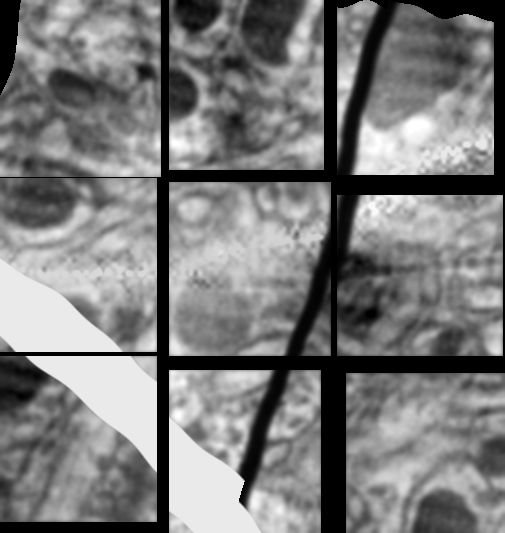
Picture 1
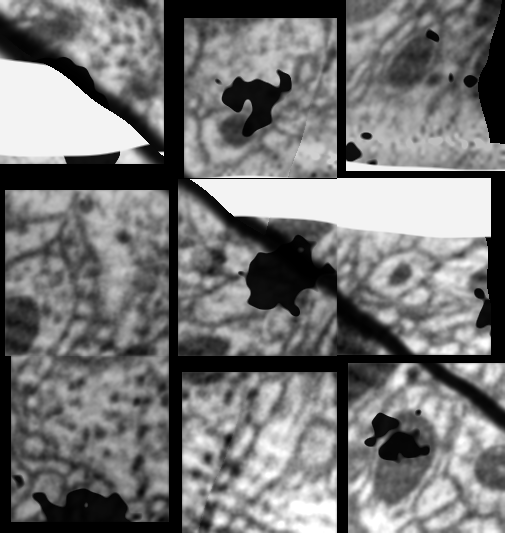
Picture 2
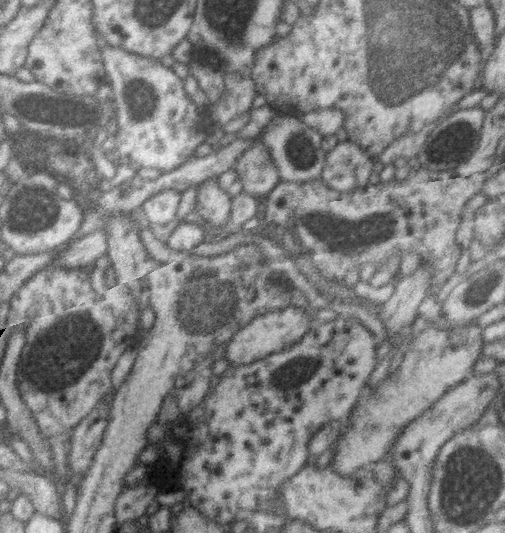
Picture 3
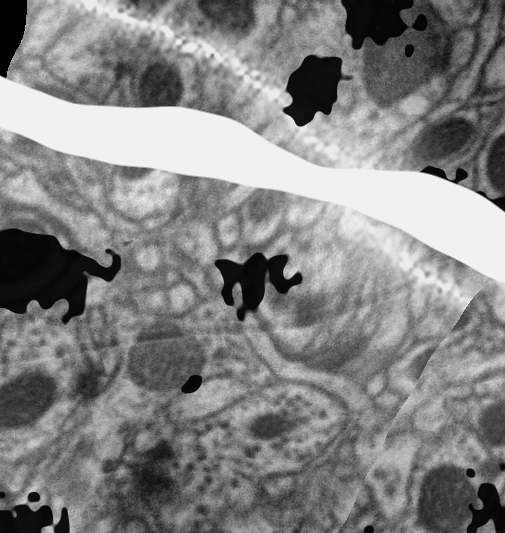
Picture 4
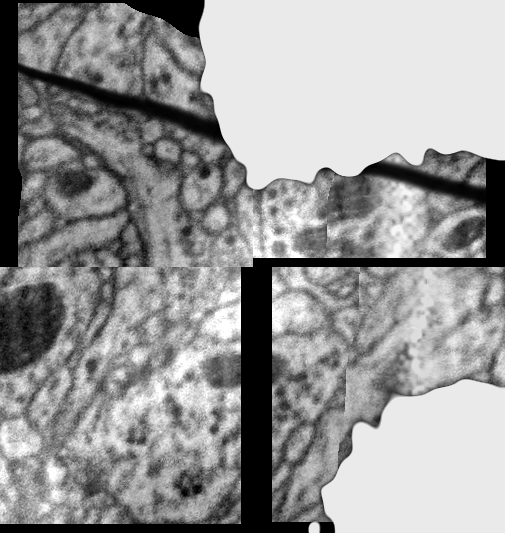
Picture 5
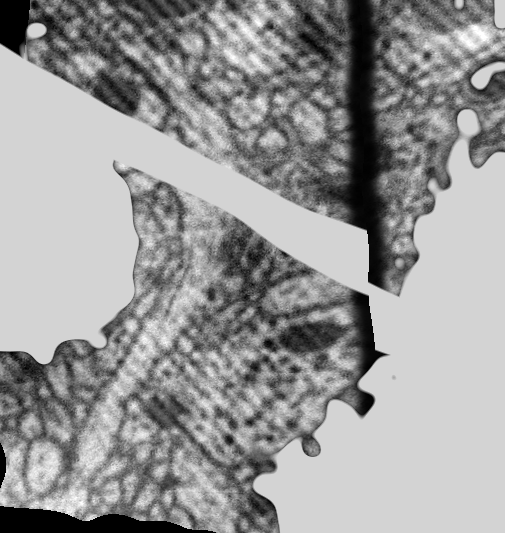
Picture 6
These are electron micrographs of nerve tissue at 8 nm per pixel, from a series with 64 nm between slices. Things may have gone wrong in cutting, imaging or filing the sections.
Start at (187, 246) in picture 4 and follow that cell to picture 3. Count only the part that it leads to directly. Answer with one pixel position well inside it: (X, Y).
(212, 203)

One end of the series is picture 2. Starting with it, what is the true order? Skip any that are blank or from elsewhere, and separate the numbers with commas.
2, 5, 6, 3, 1, 4

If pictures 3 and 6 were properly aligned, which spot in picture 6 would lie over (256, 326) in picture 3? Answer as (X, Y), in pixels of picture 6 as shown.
(284, 283)

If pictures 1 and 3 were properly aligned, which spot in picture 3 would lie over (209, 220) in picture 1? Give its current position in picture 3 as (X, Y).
(176, 213)

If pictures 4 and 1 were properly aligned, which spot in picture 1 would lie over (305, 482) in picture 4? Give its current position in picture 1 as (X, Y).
(299, 448)

